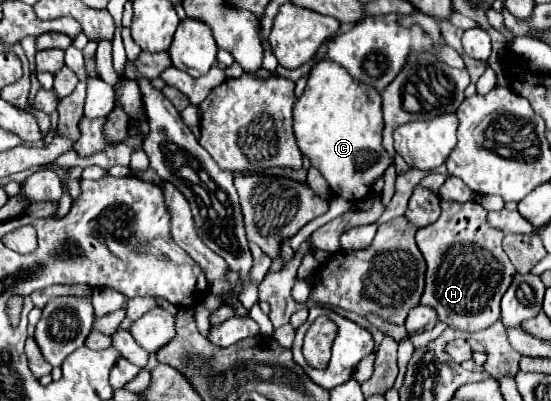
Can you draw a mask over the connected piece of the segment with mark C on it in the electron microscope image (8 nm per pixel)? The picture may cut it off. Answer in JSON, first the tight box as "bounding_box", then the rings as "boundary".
{"bounding_box":[293,59,393,201],"boundary":[[[331,59],[315,63],[305,93],[293,107],[293,129],[301,153],[323,173],[329,187],[347,201],[363,199],[373,181],[393,163],[393,157],[381,145],[383,113],[379,91],[353,79]]]}

